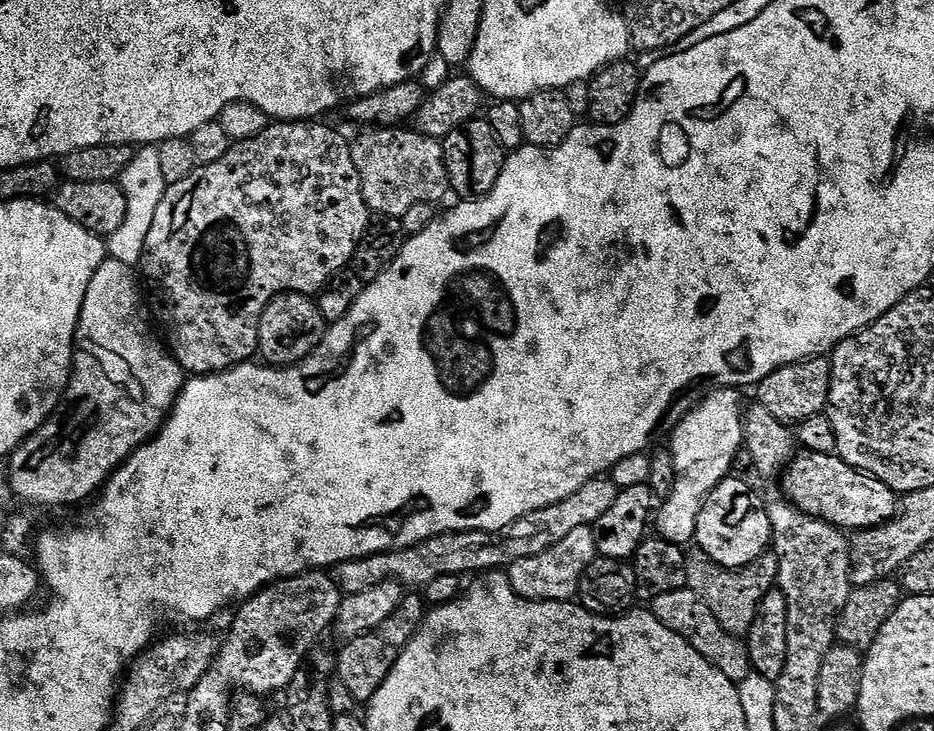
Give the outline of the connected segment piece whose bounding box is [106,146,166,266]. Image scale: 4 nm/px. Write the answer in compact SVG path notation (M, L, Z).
M144 146L137 152L140 153L129 159L124 167L124 174L118 181L118 188L122 193L122 219L119 221L116 233L106 240L106 252L111 259L133 266L139 265L142 258L146 246L146 234L150 234L154 214L158 214L158 206L162 202L166 187L158 147Z

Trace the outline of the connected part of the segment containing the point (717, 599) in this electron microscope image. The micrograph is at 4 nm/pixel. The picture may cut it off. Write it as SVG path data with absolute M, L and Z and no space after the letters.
M692 546L685 553L687 589L699 597L714 614L721 627L728 630L746 630L756 617L762 596L770 592L779 579L777 554L769 550L752 562L729 566L714 562L701 548Z

